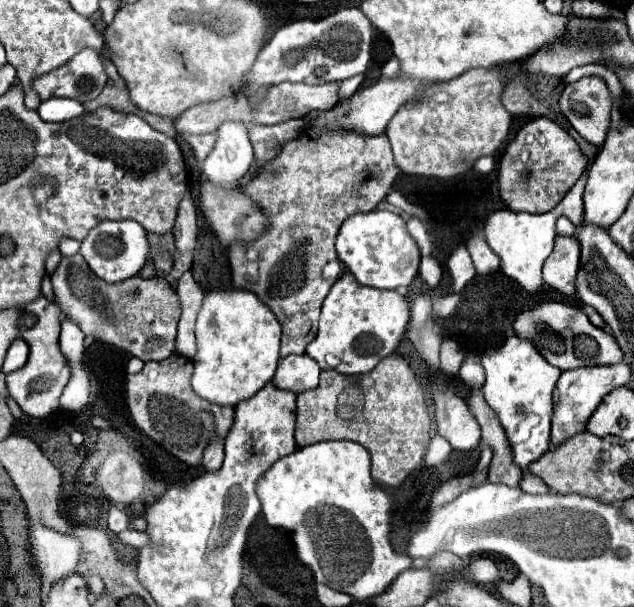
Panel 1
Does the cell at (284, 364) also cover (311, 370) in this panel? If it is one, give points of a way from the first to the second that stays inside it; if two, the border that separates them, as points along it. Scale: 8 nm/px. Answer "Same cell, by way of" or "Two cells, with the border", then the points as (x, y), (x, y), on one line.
Same cell, by way of (296, 373), (310, 369)

